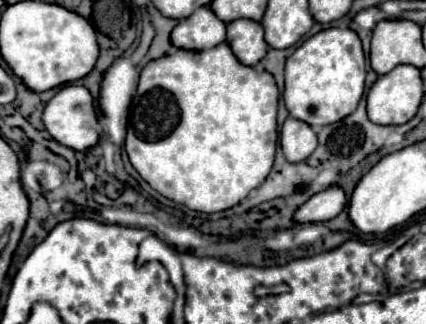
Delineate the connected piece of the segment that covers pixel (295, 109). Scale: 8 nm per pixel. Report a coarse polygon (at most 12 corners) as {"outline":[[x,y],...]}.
{"outline":[[323,29],[285,65],[285,107],[313,129],[364,96],[353,29]]}

